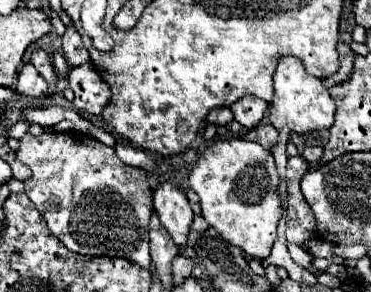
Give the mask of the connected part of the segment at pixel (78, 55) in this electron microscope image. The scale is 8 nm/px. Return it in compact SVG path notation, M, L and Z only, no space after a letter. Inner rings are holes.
M68 26L64 36L62 36L62 52L64 52L64 58L68 62L68 68L76 68L76 66L82 66L82 64L90 62L88 50L84 48L82 38L76 32L74 26Z

